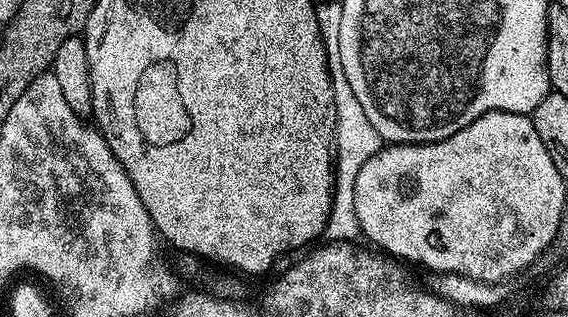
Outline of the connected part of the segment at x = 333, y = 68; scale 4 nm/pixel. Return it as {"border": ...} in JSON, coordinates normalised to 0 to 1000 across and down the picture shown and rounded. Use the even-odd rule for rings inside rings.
{"border":[[[581,167],[576,177],[576,211],[583,230],[583,274],[588,281],[590,423],[586,464],[590,473],[590,584],[585,593],[581,685],[574,697],[570,744],[581,763],[620,763],[632,738],[632,700],[623,656],[623,587],[629,552],[650,495],[669,473],[674,442],[664,407],[650,385],[636,325],[623,303],[621,281],[609,252],[607,218],[602,215],[600,167]]]}

